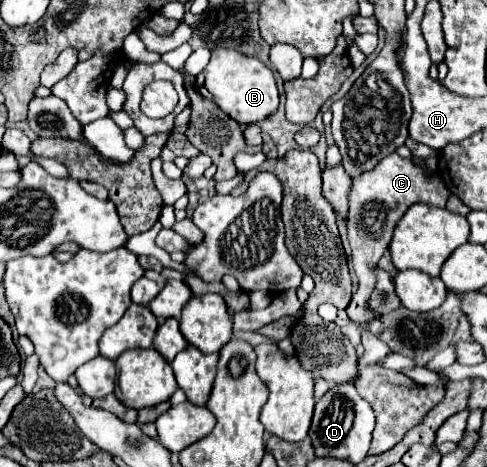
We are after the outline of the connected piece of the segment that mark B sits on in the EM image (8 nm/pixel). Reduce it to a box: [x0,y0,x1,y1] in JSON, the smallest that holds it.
[195,49,279,125]

